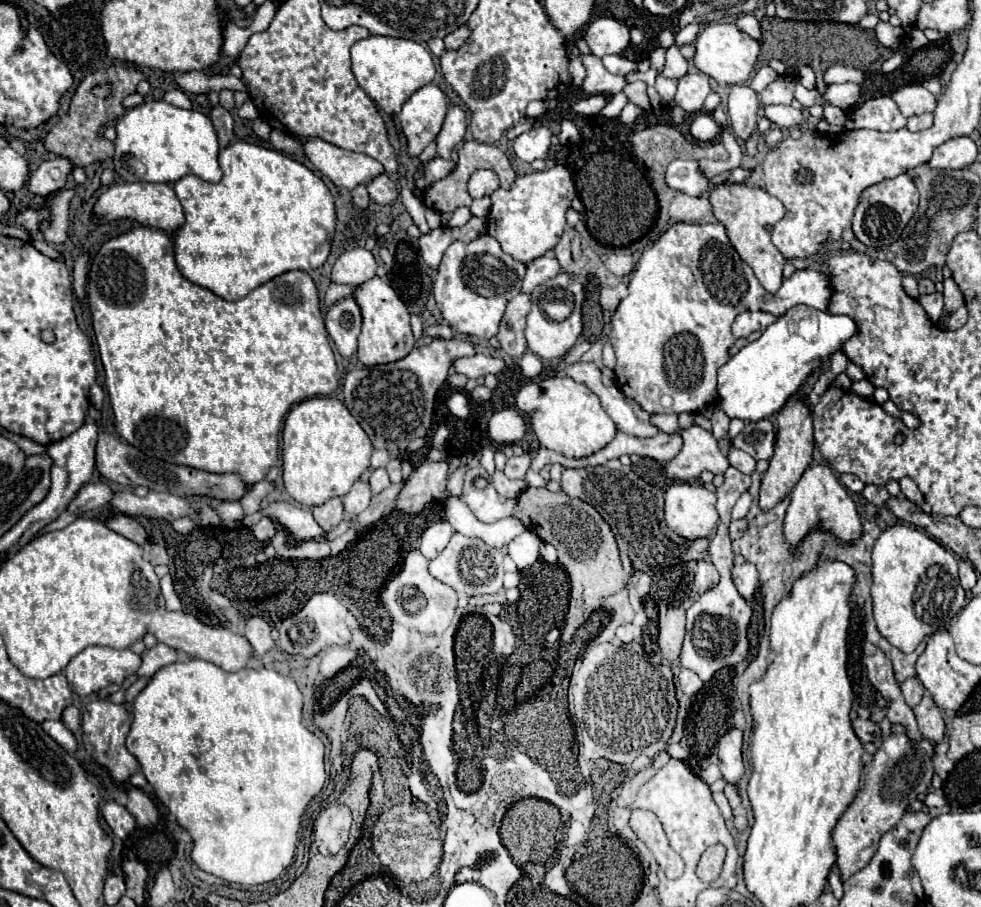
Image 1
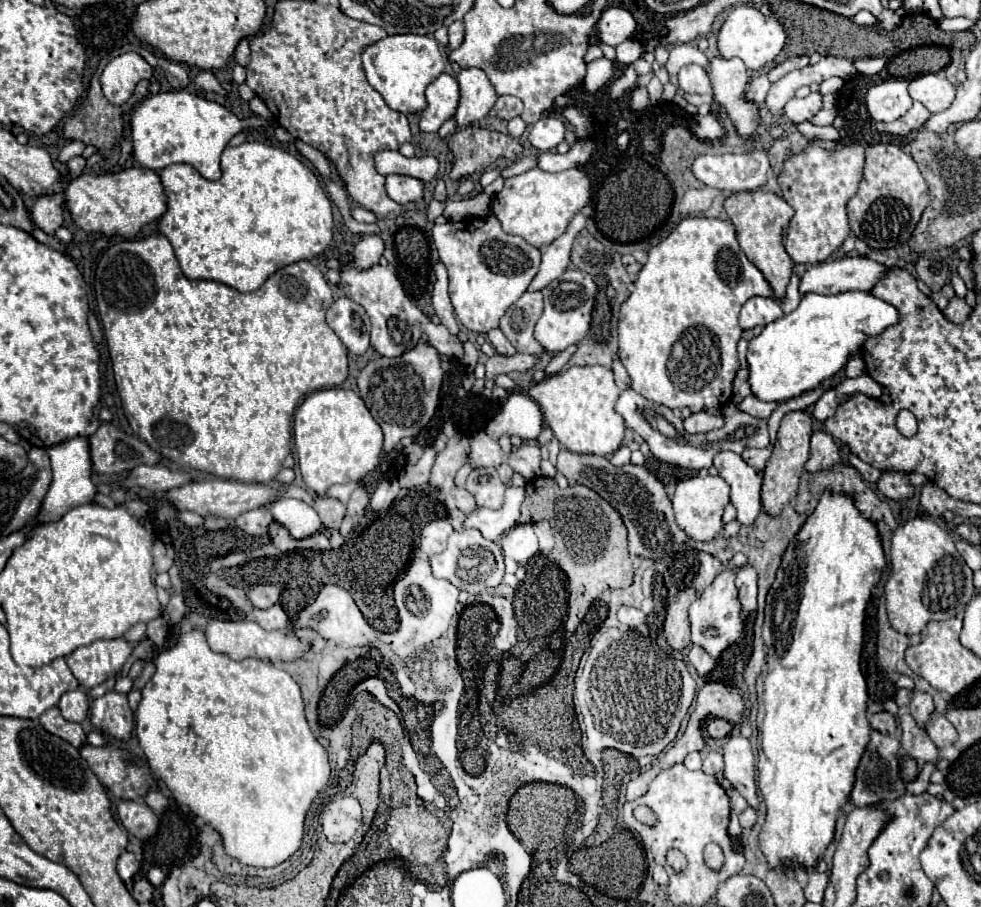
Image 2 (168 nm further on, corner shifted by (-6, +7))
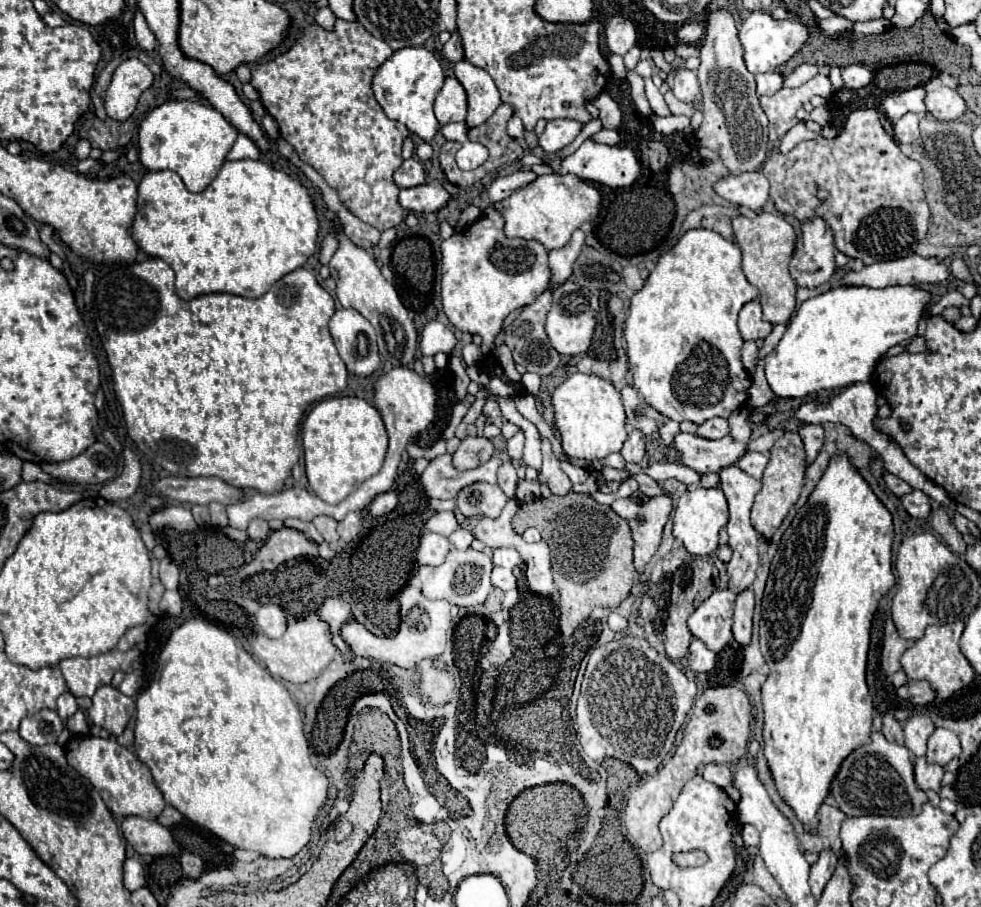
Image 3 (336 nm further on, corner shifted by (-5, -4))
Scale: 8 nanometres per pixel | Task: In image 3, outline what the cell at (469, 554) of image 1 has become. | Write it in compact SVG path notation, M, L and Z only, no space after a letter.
M452 548L440 566L422 566L420 568L420 580L422 580L422 594L426 598L444 598L450 604L456 606L478 606L482 604L488 594L492 592L492 558L486 556L484 552L476 552L472 548L468 550L458 550Z

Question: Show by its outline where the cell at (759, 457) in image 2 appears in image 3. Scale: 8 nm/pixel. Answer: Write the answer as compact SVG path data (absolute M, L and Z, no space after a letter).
M750 452L750 454L746 454L746 456L738 462L738 468L742 468L742 470L744 470L746 474L750 474L752 478L760 480L766 464L768 464L768 458L766 458L764 454L760 454L760 452Z

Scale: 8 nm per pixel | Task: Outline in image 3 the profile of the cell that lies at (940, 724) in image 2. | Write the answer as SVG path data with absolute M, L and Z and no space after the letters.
M936 728L934 734L928 740L926 758L930 762L936 762L936 764L944 766L956 756L960 756L960 740L958 740L958 736L954 732L946 730L946 728Z

